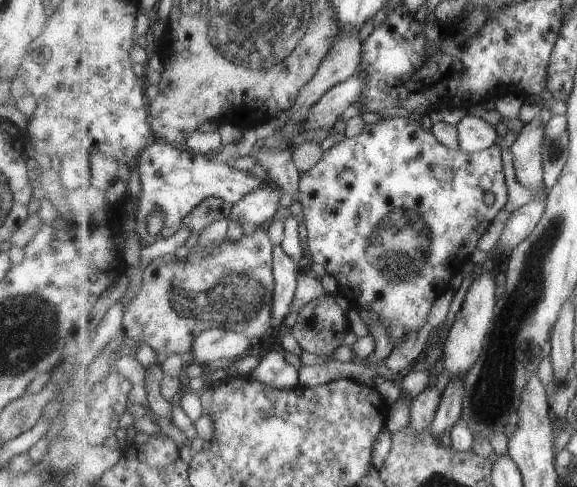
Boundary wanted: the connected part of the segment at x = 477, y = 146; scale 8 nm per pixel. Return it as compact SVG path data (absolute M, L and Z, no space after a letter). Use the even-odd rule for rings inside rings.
M476 112L467 113L458 123L458 128L460 149L468 153L487 150L499 138L494 125L479 117Z

